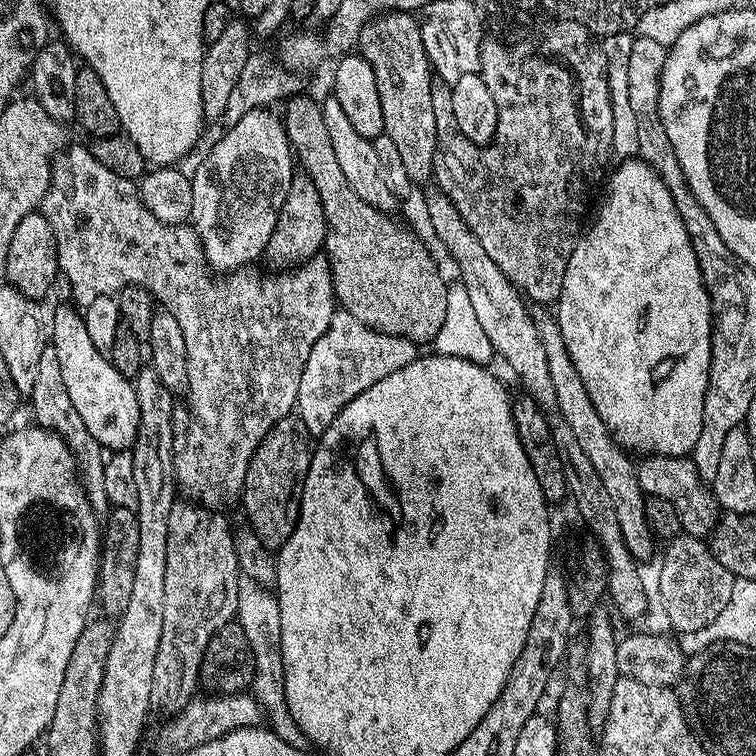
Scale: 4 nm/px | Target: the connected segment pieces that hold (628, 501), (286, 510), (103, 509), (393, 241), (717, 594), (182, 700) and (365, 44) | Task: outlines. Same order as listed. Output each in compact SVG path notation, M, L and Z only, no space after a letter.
M555 315L535 317L536 329L546 346L548 360L552 363L552 380L556 384L556 404L560 408L559 419L574 432L582 446L583 453L590 458L595 472L602 478L607 493L610 494L611 504L614 505L615 515L622 528L622 536L625 538L626 548L637 562L648 562L653 558L652 551L658 545L657 537L652 535L650 526L646 522L646 497L640 489L640 483L636 478L636 469L629 453L621 448L612 435L606 430L602 418L598 418L598 410L590 402L578 374L574 370L574 362L570 362L570 354L566 350L566 342L560 333L560 327Z
M296 414L282 418L267 432L247 468L242 493L250 529L255 528L256 524L288 524L288 516L292 516L292 508L295 507L288 496L296 491L296 480L309 473L304 464L310 464L313 451L307 428Z
M47 346L42 350L39 359L38 370L35 374L35 383L30 397L32 403L32 416L39 427L50 430L58 434L66 442L66 446L72 451L72 457L76 459L76 470L80 484L84 488L84 493L88 496L88 501L92 511L97 514L104 514L109 511L110 505L106 496L105 479L103 478L103 468L106 459L105 449L94 440L86 425L82 422L81 415L74 410L74 405L70 402L66 394L65 380L62 379L61 365L55 350Z
M296 96L282 111L284 129L288 135L288 143L292 145L303 171L318 186L318 198L322 198L322 210L326 214L326 239L323 247L326 259L332 265L332 285L341 309L358 318L358 321L375 331L390 335L400 335L410 339L417 346L431 345L438 330L446 319L447 292L449 285L444 284L444 276L436 265L428 248L408 228L403 228L395 219L395 215L374 210L370 202L362 202L354 190L350 190L350 182L346 182L342 170L338 166L338 158L334 158L334 146L330 146L330 134L326 134L326 122L322 122L322 110L317 101L308 96Z
M682 532L669 541L657 572L659 574L659 607L669 627L679 635L705 629L722 614L734 592L736 577L716 560L709 545L699 536Z
M178 500L173 504L170 510L169 521L167 522L167 536L166 536L166 571L165 571L165 612L162 613L162 631L161 639L158 642L158 651L154 656L153 677L150 684L150 704L149 707L153 711L160 711L166 713L166 716L174 716L178 714L187 703L192 700L195 695L196 684L199 685L200 667L204 661L205 648L209 644L209 639L222 626L233 621L237 610L238 600L238 586L240 585L240 569L238 564L235 533L231 529L227 520L218 512L218 510L211 507L201 505L199 503L185 500Z
M389 11L377 15L361 32L358 45L359 55L370 62L370 70L374 70L374 82L378 82L378 98L382 98L382 118L384 119L384 135L394 142L398 154L406 165L406 174L414 182L432 180L436 163L436 127L434 126L433 99L431 86L434 73L428 62L428 55L422 46L420 20L412 12Z

